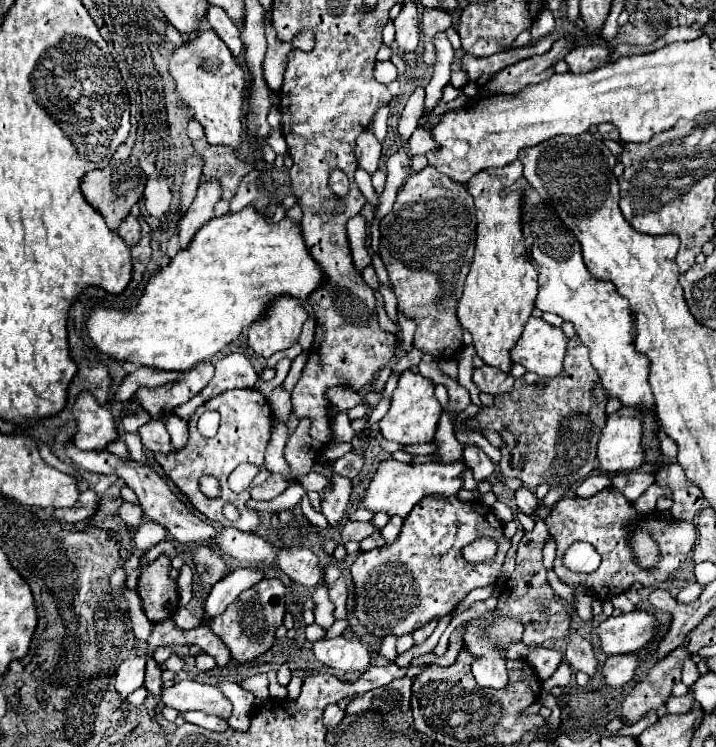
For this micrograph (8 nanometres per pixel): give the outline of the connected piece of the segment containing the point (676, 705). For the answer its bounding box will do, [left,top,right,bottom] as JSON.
[665,693,695,715]

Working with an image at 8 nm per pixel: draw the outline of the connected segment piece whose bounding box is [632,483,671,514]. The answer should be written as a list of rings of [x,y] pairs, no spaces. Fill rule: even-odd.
[[[653,483],[648,489],[632,504],[639,514],[649,514],[655,511],[659,497],[671,497],[671,491],[667,487],[660,487]]]

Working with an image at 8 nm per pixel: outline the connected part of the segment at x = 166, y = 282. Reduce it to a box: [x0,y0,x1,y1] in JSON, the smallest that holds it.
[87,207,323,371]

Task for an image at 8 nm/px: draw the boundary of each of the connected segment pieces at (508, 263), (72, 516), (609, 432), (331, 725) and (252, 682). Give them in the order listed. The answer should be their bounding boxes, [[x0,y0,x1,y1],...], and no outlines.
[[457,163,537,371],[63,491,97,523],[597,407,643,475],[323,705,345,731],[243,673,269,705]]

